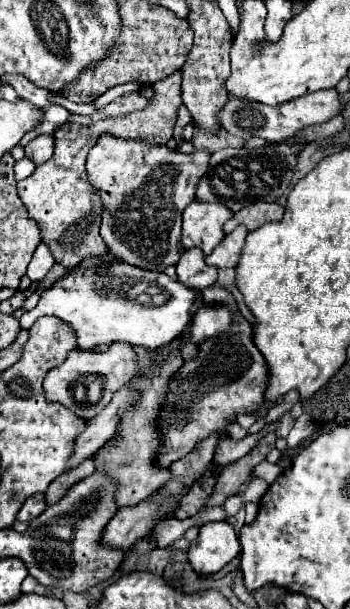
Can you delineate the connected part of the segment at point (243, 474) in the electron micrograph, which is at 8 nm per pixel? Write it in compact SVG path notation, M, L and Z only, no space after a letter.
M267 433L265 437L261 437L261 439L257 441L257 445L255 445L245 457L241 457L239 461L227 465L227 467L221 471L221 475L219 475L219 479L217 479L217 485L215 485L215 493L211 495L211 501L207 503L205 509L215 507L215 505L223 505L227 497L235 495L235 493L239 491L239 487L247 481L247 477L253 473L253 469L255 469L261 461L265 461L267 453L275 447L275 439L277 439L275 433Z

